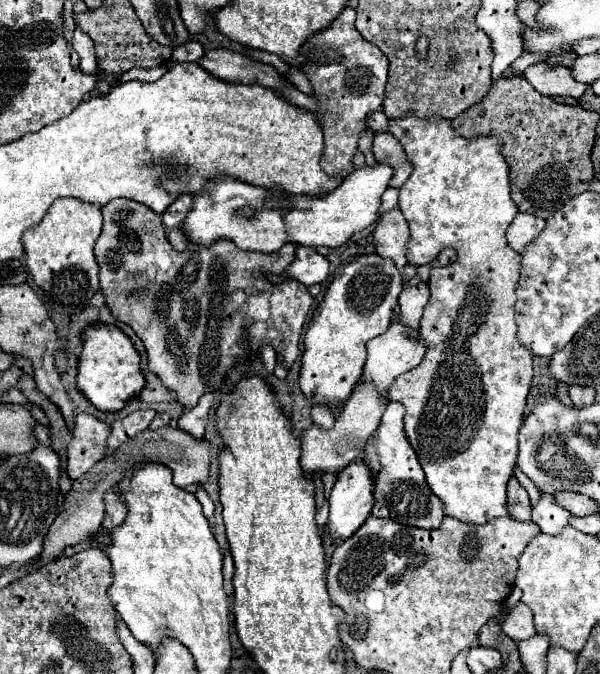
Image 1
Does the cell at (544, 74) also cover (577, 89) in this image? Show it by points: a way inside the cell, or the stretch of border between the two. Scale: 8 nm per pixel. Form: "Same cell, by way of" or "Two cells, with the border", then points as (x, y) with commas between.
Same cell, by way of (560, 84)

